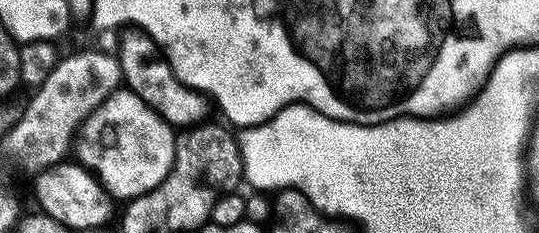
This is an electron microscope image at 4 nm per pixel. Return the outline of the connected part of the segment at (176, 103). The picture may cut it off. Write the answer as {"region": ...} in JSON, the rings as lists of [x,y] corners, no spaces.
{"region":[[[127,29],[122,32],[123,40],[119,43],[117,58],[123,69],[123,80],[126,90],[137,93],[149,109],[153,109],[166,123],[176,129],[194,127],[208,118],[209,100],[206,95],[187,87],[171,72],[171,66],[163,57],[163,52],[146,33],[138,29]]]}

